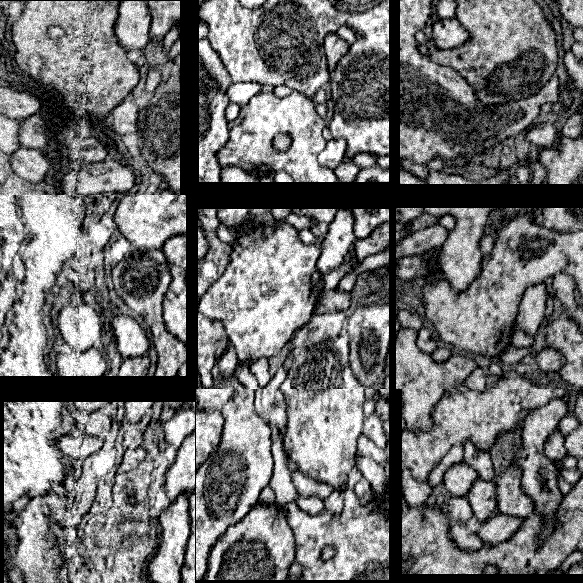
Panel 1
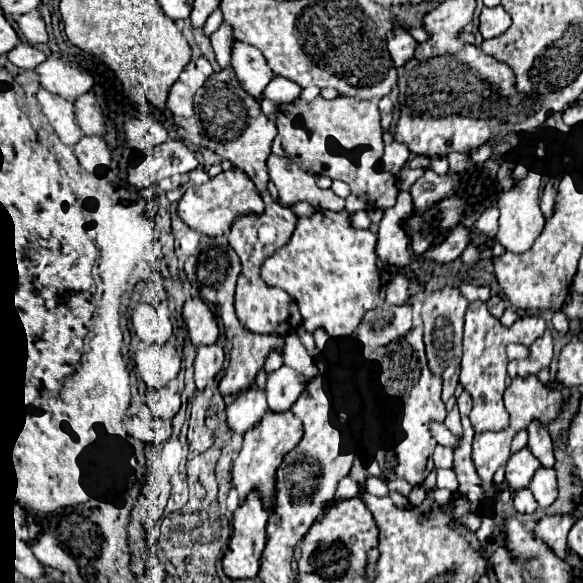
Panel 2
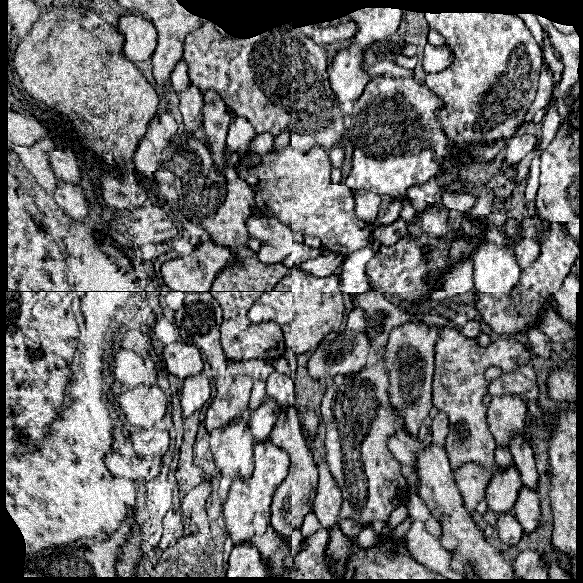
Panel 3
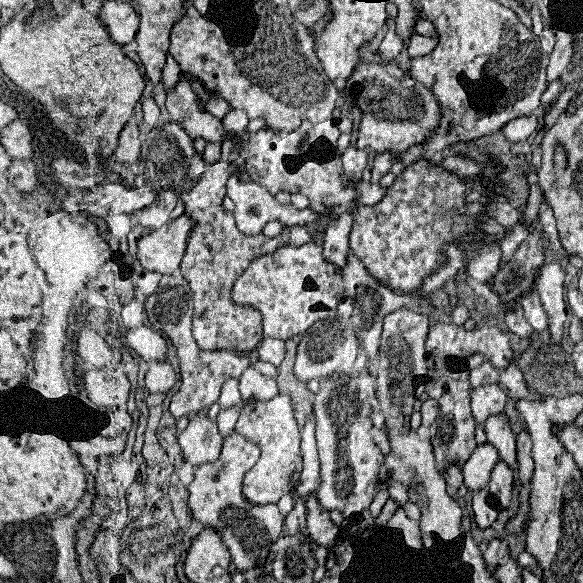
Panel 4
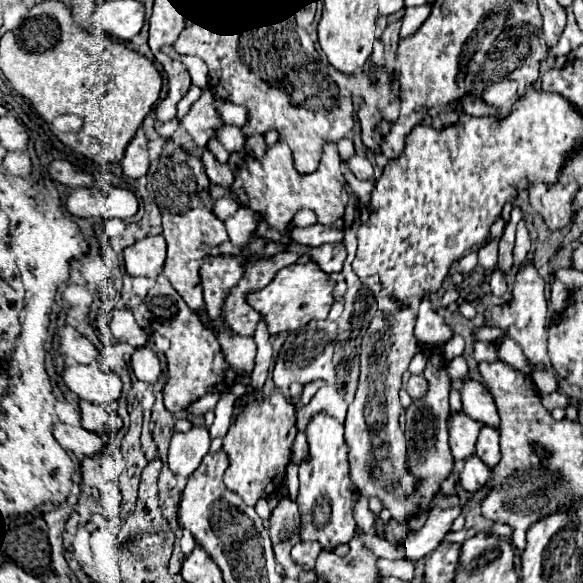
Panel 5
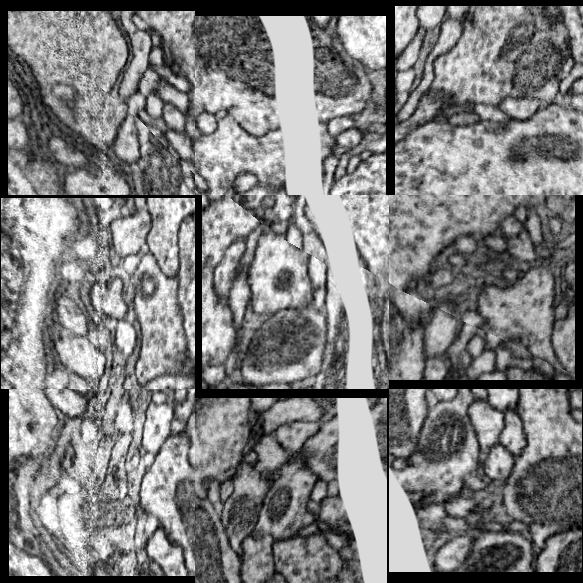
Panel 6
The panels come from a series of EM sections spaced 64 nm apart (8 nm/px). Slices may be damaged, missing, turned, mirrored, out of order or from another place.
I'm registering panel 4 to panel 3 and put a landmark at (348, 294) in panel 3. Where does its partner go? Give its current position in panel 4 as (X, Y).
(343, 274)

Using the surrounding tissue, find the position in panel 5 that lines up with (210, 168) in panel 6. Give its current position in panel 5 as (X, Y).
(262, 203)

